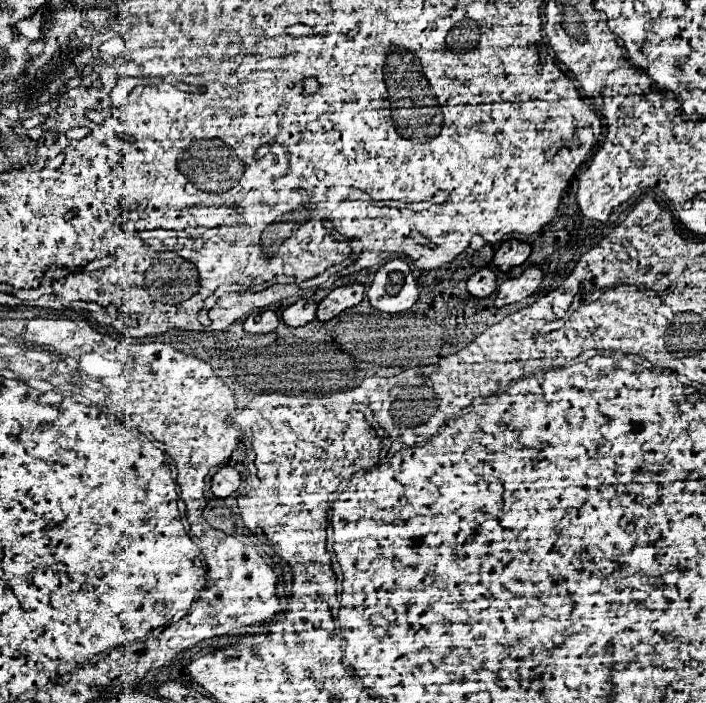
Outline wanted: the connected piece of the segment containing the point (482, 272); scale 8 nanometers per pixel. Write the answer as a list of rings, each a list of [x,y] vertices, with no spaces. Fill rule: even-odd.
[[[480,268],[468,278],[468,292],[476,298],[488,298],[496,290],[496,276],[490,268]]]

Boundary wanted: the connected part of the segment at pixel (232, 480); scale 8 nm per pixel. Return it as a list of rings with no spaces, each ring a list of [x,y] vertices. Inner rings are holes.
[[[222,466],[212,478],[212,492],[216,498],[230,496],[240,486],[240,474],[232,466]]]

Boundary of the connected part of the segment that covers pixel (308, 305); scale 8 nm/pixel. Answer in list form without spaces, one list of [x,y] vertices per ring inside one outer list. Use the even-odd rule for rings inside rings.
[[[300,298],[298,302],[290,304],[284,312],[282,312],[282,320],[288,324],[288,326],[304,326],[308,324],[310,320],[316,318],[316,300],[314,298]]]

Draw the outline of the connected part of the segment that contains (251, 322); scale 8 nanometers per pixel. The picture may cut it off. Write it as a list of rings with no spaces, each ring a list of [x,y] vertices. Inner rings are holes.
[[[262,310],[256,314],[250,314],[244,320],[244,330],[250,334],[264,334],[264,332],[272,332],[278,326],[278,316],[272,310]]]

